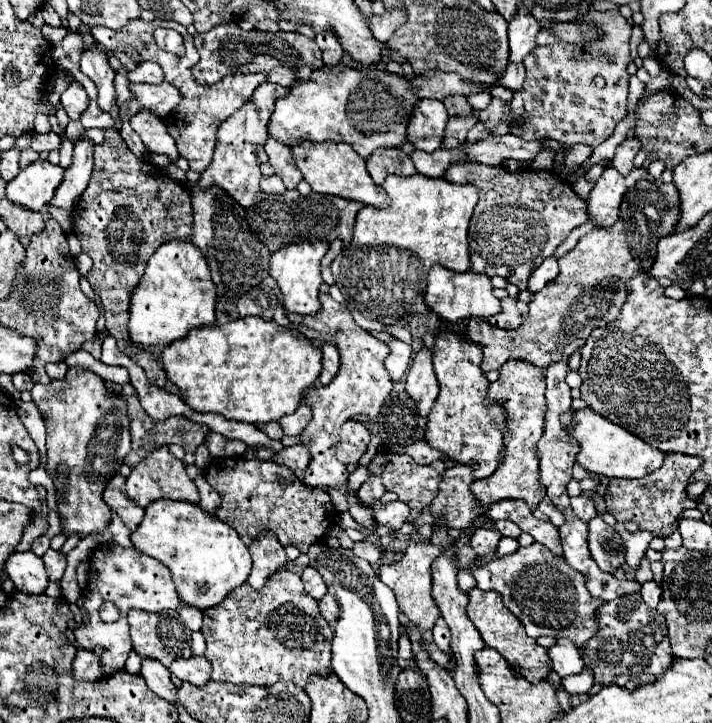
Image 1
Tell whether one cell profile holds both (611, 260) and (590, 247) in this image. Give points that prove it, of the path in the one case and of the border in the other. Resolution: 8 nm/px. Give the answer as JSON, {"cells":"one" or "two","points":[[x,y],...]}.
{"cells":"one","points":[[602,248]]}

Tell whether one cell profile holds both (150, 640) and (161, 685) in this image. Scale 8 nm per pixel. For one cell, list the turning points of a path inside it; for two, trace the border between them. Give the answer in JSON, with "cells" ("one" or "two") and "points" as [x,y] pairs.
{"cells":"two","points":[[142,659],[150,658],[156,661],[160,661],[162,665],[165,665],[168,668]]}

